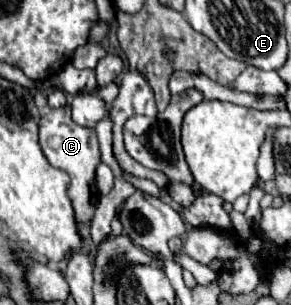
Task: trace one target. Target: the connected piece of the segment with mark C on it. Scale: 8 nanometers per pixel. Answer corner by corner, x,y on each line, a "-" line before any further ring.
55,108
43,114
41,118
41,128
39,128
39,142
43,148
45,158
49,160
51,166
63,168
71,176
71,186
69,186
69,198
75,208
75,218
77,222
89,222
95,214
97,202
99,202
99,190
95,184
95,168
101,162
101,152
99,152
99,142
97,134
93,128
77,126
71,120
71,108

